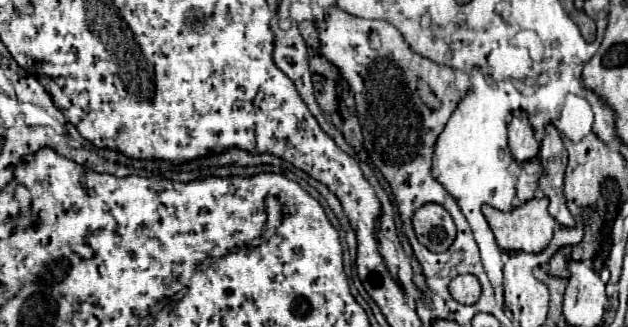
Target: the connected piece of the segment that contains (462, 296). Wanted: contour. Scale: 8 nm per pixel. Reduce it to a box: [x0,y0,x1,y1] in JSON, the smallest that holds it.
[450,275,480,305]

